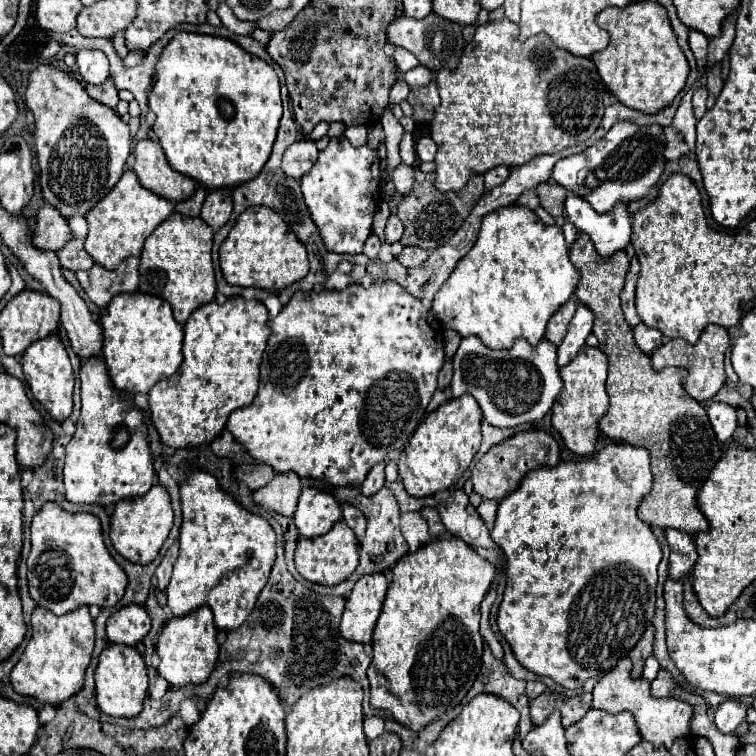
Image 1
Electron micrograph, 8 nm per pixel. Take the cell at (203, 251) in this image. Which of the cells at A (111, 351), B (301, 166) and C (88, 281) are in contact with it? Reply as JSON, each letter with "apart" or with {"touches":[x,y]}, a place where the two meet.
{"A":{"touches":[166,301]},"B":"apart","C":{"touches":[138,273]}}

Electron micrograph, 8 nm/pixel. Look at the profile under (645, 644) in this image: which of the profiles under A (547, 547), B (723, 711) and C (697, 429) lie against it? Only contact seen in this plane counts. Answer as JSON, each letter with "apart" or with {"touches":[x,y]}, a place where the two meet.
{"A":{"touches":[638,640]},"B":"apart","C":"apart"}

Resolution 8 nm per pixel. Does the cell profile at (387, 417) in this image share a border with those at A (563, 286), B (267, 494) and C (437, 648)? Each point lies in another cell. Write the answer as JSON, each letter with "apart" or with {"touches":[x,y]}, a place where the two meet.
{"A":{"touches":[436,318]},"B":{"touches":[290,471]},"C":"apart"}

